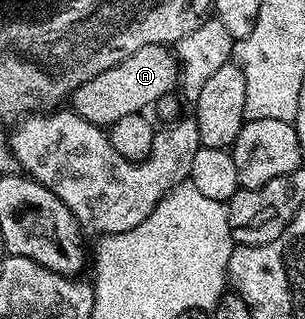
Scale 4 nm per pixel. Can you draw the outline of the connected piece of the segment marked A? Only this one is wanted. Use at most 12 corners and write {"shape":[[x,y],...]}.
{"shape":[[147,45],[71,93],[100,127],[144,112],[178,86],[165,45]]}

